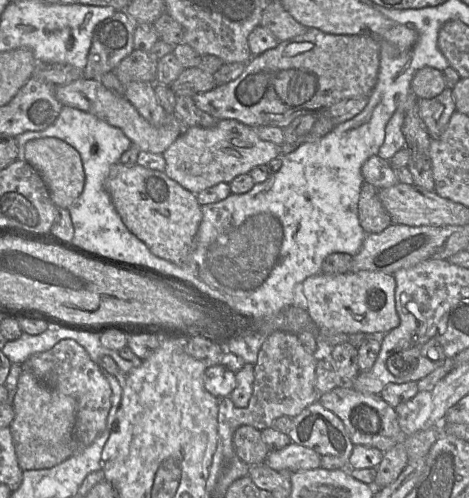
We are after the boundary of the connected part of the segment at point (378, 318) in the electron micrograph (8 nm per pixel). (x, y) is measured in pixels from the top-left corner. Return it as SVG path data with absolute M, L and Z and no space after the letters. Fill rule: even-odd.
M368 270L337 275L322 272L306 278L302 283L307 312L317 328L331 333L363 333L369 337L383 337L399 326L395 290L396 281L393 275Z

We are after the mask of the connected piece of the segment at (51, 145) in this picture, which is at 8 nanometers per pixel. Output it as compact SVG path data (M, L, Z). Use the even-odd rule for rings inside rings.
M56 137L29 140L25 145L25 160L43 177L52 201L57 207L69 209L84 189L85 172L79 152Z

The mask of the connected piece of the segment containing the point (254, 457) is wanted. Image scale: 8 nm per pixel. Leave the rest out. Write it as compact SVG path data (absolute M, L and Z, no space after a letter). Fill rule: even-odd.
M242 425L233 435L237 456L249 466L264 464L270 450L262 439L261 431L250 425Z

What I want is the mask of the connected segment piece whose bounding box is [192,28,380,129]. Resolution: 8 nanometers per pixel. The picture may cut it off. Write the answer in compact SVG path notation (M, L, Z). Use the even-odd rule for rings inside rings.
M308 28L304 34L296 36L290 40L281 41L275 48L269 49L258 56L253 56L251 60L247 63L245 70L237 79L223 85L218 85L210 91L197 93L192 97L194 103L198 108L203 110L204 112L207 112L208 114L217 118L218 120L235 119L251 127L277 126L284 129L288 127L291 124L291 122L298 116L312 114L317 117L319 114L327 111L327 109L329 109L331 106L335 105L336 103L342 100L370 96L371 92L373 91L377 83L379 67L380 42L376 38L368 34L336 35L325 33L316 28Z

